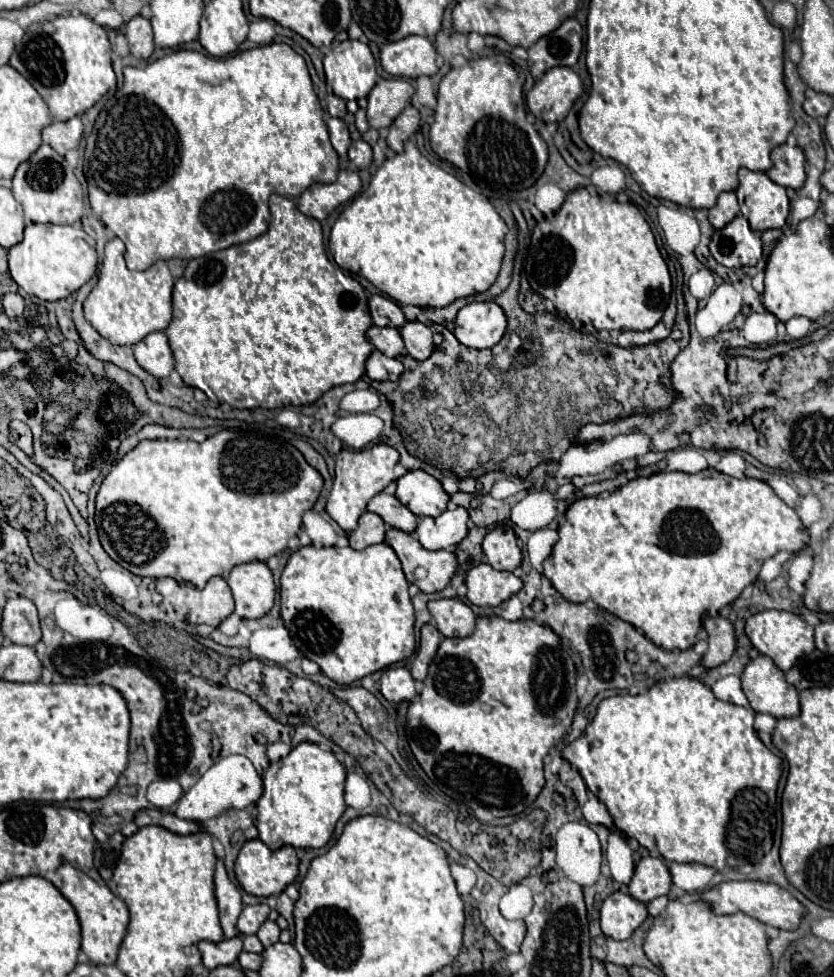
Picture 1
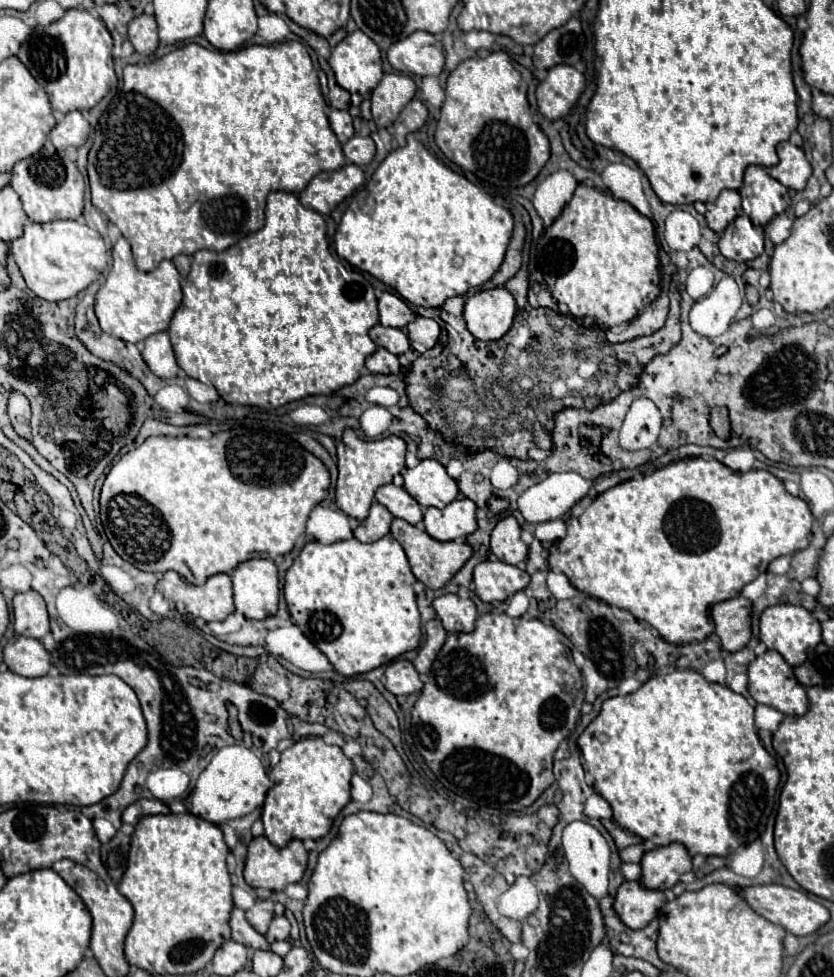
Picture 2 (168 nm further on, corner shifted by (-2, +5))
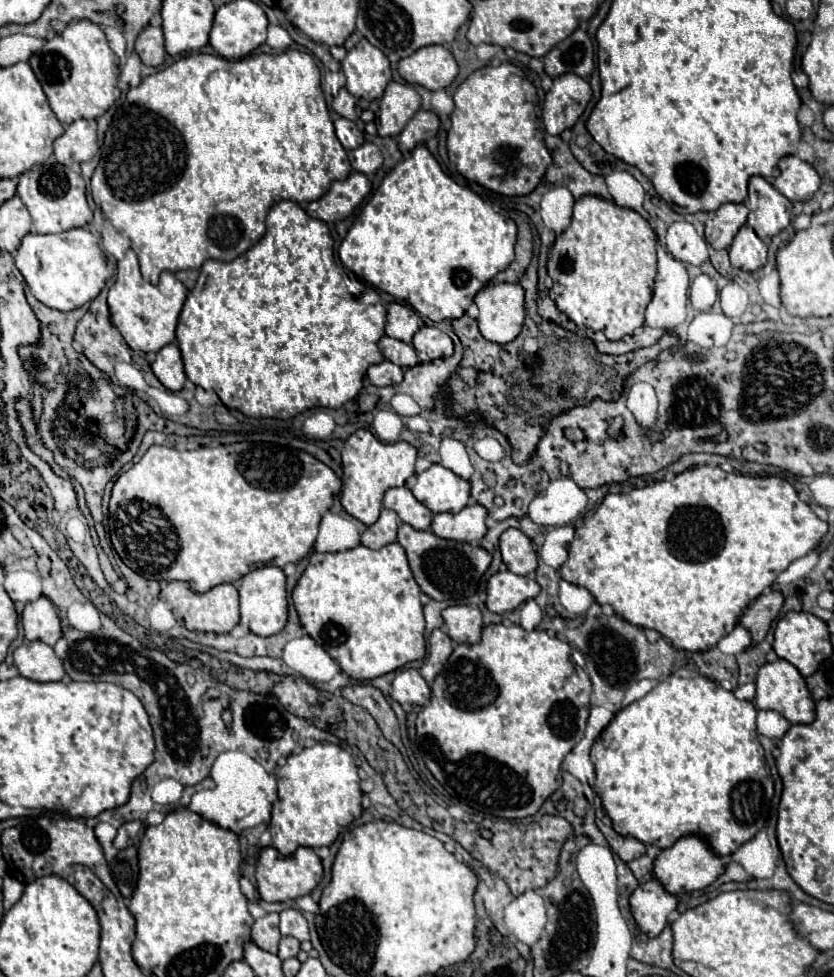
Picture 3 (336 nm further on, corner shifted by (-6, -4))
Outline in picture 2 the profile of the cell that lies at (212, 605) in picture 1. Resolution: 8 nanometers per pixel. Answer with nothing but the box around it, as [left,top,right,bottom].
[156,571,233,621]

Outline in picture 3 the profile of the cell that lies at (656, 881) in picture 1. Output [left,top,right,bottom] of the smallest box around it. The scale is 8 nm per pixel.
[653,836,723,896]

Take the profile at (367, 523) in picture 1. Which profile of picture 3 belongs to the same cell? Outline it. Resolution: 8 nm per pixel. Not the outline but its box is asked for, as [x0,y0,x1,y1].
[361,508,399,550]

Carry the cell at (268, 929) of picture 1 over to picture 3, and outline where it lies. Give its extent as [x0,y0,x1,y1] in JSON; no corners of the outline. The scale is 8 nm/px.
[277,936,299,960]

